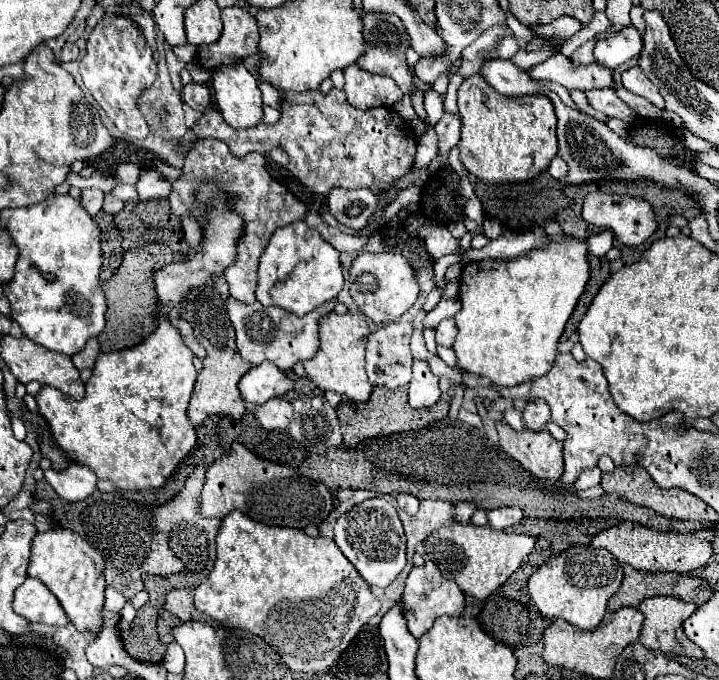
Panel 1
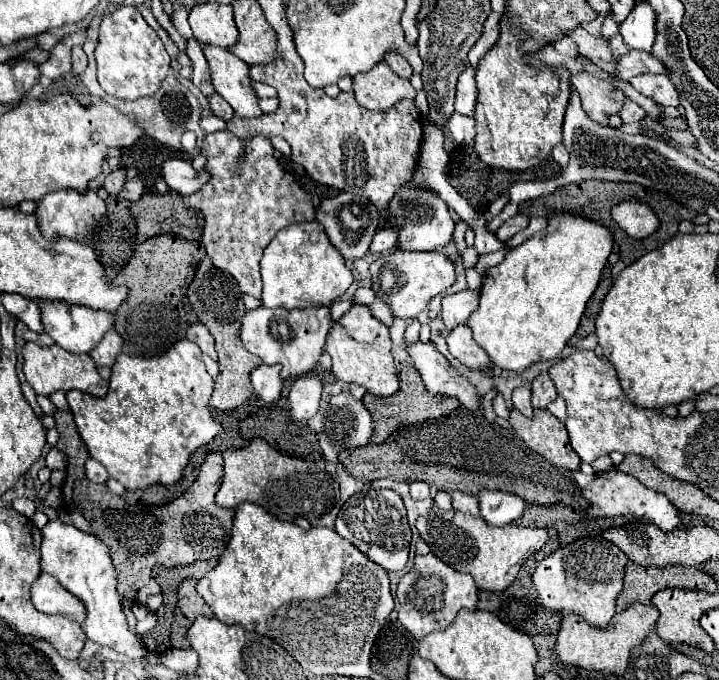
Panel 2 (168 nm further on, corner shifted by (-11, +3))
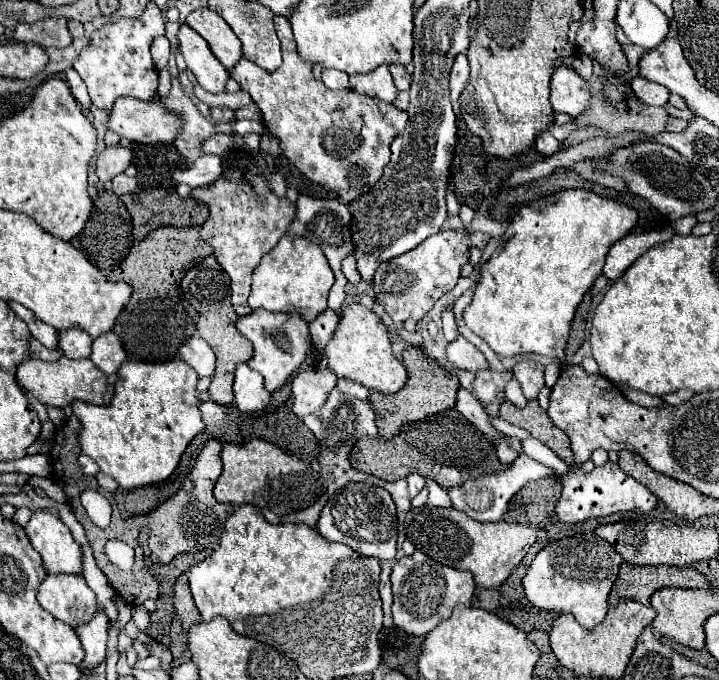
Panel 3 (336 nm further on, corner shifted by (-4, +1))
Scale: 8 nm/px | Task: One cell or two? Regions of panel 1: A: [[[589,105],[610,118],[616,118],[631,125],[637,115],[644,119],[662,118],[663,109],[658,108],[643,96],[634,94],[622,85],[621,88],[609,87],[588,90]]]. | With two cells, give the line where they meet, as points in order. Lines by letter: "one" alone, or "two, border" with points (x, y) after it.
A: two, border (614, 87), (615, 93), (636, 115)

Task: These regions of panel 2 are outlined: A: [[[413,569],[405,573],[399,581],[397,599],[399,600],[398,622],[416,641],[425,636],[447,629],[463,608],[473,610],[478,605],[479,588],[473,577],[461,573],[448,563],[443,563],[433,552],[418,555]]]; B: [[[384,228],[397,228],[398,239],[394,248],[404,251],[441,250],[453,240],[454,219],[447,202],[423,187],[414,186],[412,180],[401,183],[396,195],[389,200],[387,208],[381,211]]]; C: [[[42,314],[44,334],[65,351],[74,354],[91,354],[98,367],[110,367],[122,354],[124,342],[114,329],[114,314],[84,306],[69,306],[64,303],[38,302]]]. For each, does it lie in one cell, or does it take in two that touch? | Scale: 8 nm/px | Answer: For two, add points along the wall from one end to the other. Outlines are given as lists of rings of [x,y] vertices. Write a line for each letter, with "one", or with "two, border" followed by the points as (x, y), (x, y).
A: one
B: one
C: two, border (113, 328), (100, 339), (89, 351), (90, 353)

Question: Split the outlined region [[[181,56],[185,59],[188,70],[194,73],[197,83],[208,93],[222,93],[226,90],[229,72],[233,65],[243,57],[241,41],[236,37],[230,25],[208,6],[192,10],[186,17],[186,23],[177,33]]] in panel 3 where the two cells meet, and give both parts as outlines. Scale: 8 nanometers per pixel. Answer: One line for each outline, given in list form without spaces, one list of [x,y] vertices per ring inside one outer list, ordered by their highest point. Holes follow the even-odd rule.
[[[208,6],[192,10],[185,24],[206,40],[212,54],[218,57],[228,72],[243,57],[240,39],[219,13]]]
[[[186,24],[180,27],[177,34],[181,56],[188,70],[194,73],[197,83],[208,93],[224,92],[230,78],[229,72],[218,57],[212,54],[206,40]]]

